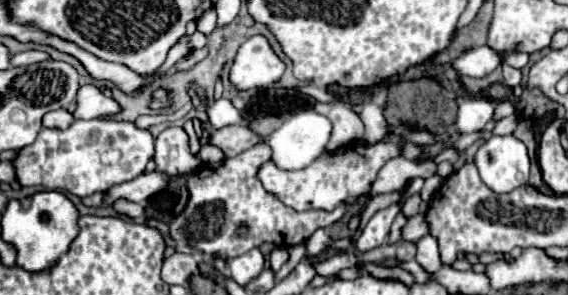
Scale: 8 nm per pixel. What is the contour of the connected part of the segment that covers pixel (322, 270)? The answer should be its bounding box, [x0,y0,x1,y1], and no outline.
[315,251,359,275]

